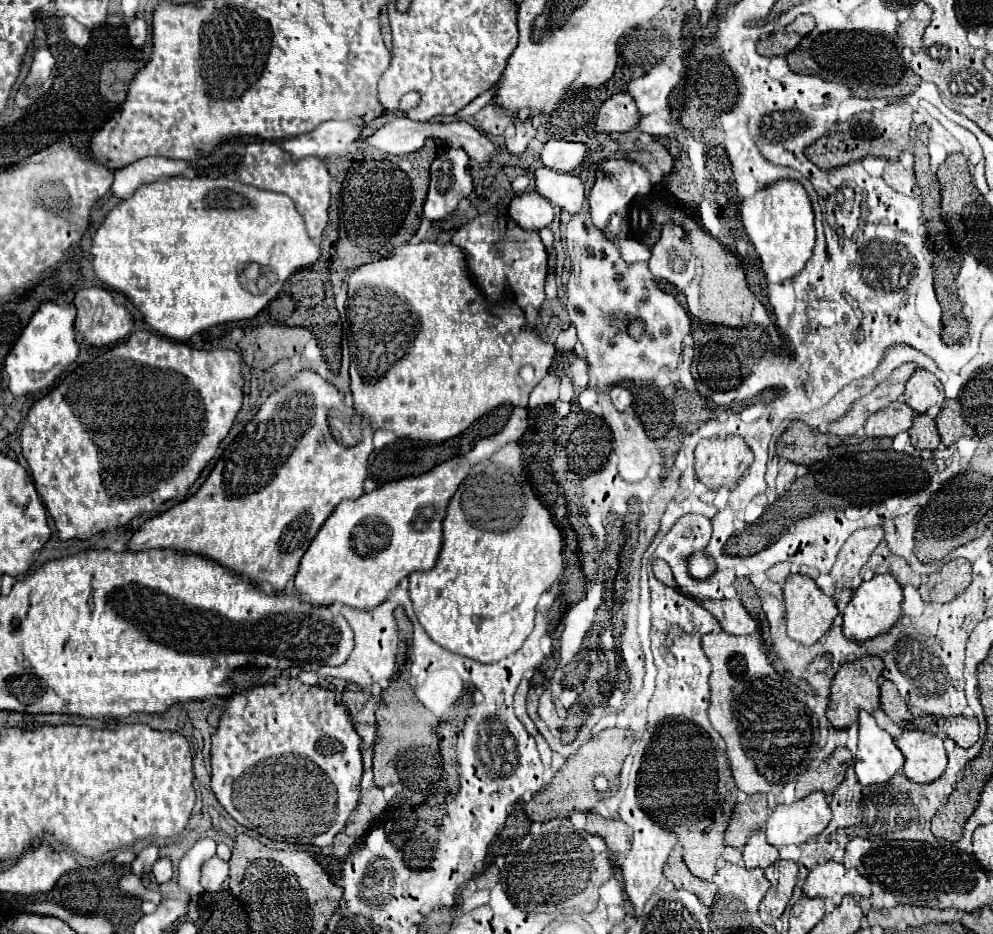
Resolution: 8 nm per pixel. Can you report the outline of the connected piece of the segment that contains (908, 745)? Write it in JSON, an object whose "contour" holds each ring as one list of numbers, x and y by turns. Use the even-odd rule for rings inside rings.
{"contour":[[907,729,897,739,897,747,905,757,903,773,913,783,933,783,939,779,947,767,947,755,943,739,917,729]]}

